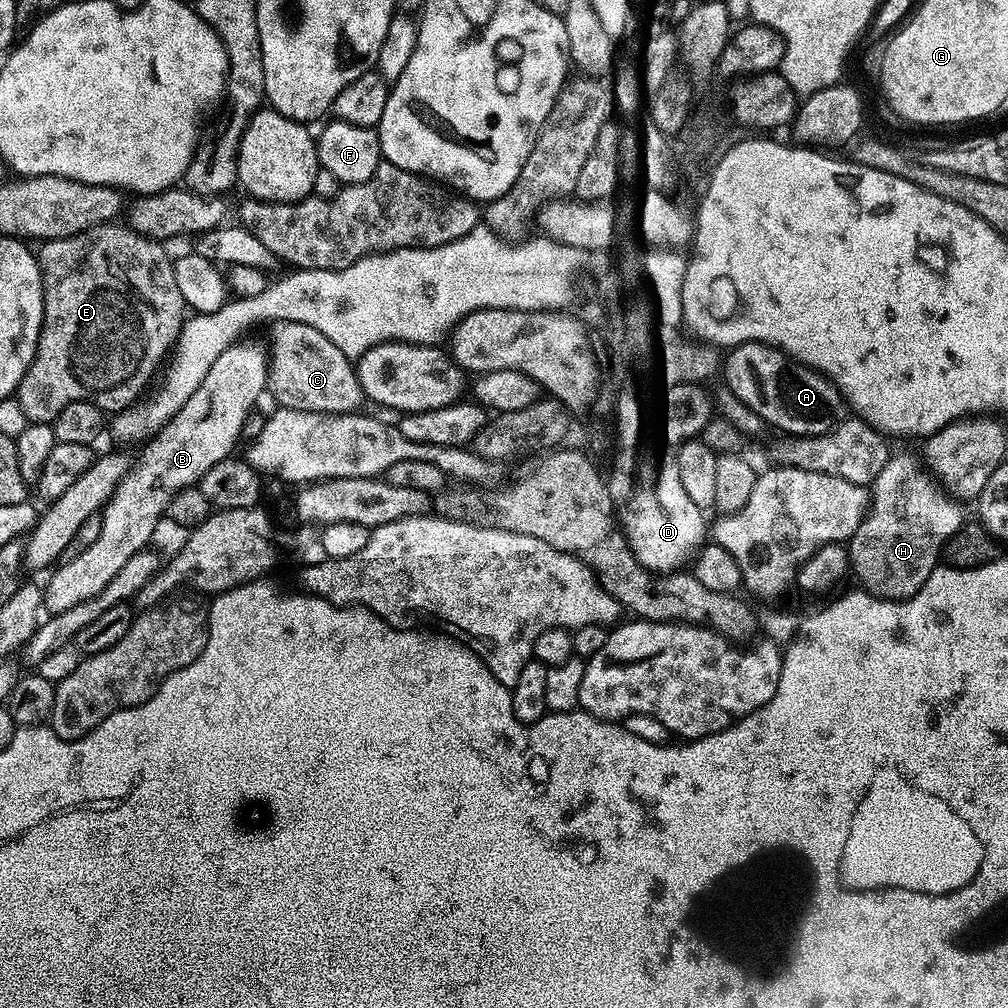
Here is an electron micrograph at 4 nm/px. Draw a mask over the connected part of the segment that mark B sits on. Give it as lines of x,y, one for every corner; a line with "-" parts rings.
244,343
232,344
214,358
214,366
210,366
198,390
140,448
140,461
129,467
102,509
98,538
83,545
77,556
69,555
55,569
57,572
49,578
48,585
43,585
45,613
70,610
70,606
78,606
78,602
94,598
94,594
98,594
98,590
102,590
102,586
106,586
106,582
110,582
110,578
114,578
114,574
118,574
134,554
151,545
148,543
156,532
156,523
167,513
171,500
183,488
199,485
210,466
233,455
232,447
241,443
240,431
247,415
257,407
256,399
265,395
268,386
265,351

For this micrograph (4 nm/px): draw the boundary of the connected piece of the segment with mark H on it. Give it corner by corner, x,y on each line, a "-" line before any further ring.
889,455
886,466
882,466
882,474
878,474
878,478
870,485
870,511
865,516
864,521
860,524
858,530
852,535
852,539
847,541
848,558
850,561
850,572
853,577
860,579
859,587
863,591
868,592
872,596
879,596
882,600
908,600
914,594
918,594
918,590
922,590
922,586
926,582
926,578
930,578
930,574
941,563
941,549
944,544
960,529
965,527
964,512
959,503
953,500
948,494
941,490
940,486
932,479
931,475
925,470
919,459
916,460
912,456
896,456

